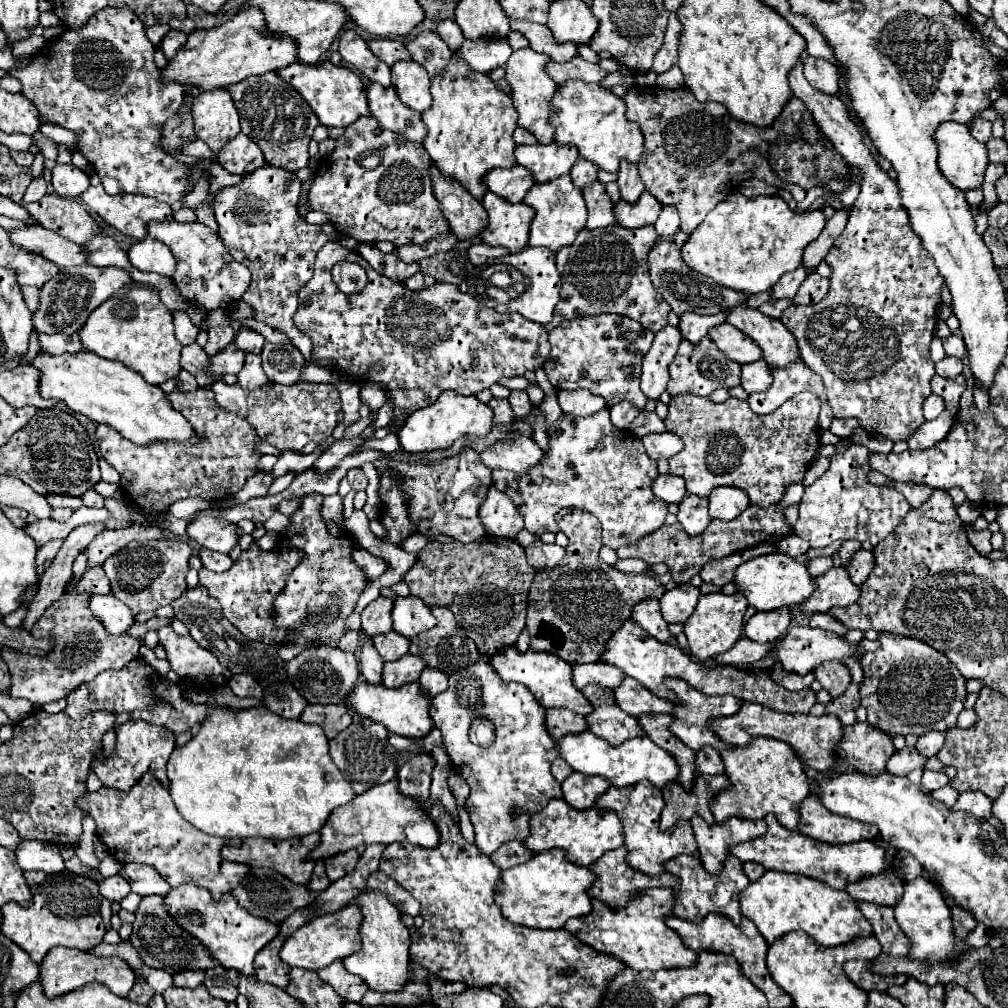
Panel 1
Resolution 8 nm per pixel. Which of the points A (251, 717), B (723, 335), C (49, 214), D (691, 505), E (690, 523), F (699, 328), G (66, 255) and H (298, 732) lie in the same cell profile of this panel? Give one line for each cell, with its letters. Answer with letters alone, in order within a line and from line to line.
A H
B
C
D E
F
G

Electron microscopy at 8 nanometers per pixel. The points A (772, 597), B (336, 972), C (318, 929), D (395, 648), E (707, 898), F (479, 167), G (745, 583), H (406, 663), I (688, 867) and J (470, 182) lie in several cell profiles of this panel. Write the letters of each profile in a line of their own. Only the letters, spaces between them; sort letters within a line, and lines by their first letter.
A G
B
C
D
E I
F J
H

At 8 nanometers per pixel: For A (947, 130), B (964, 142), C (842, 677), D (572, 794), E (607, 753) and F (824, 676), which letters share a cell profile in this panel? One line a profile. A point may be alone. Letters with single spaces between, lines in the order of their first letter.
A B
C F
D
E

